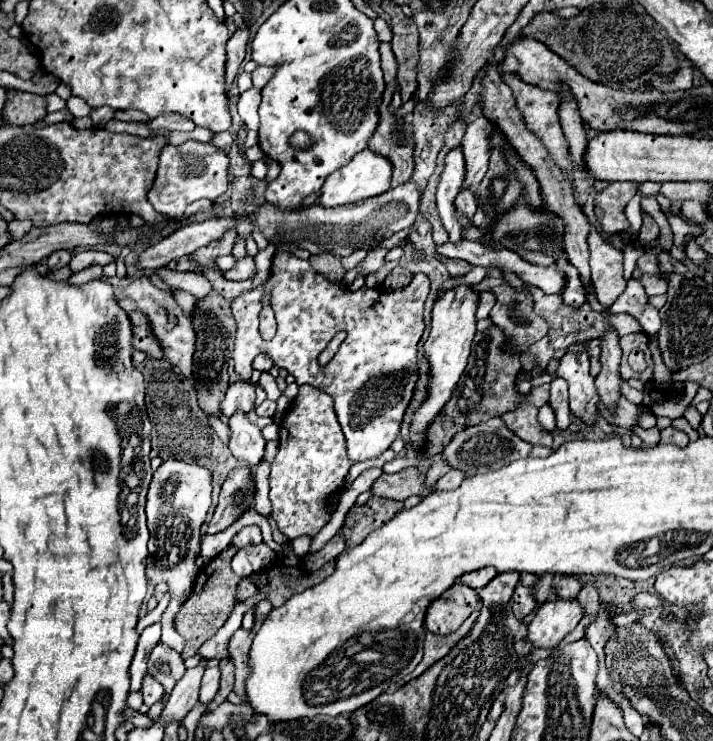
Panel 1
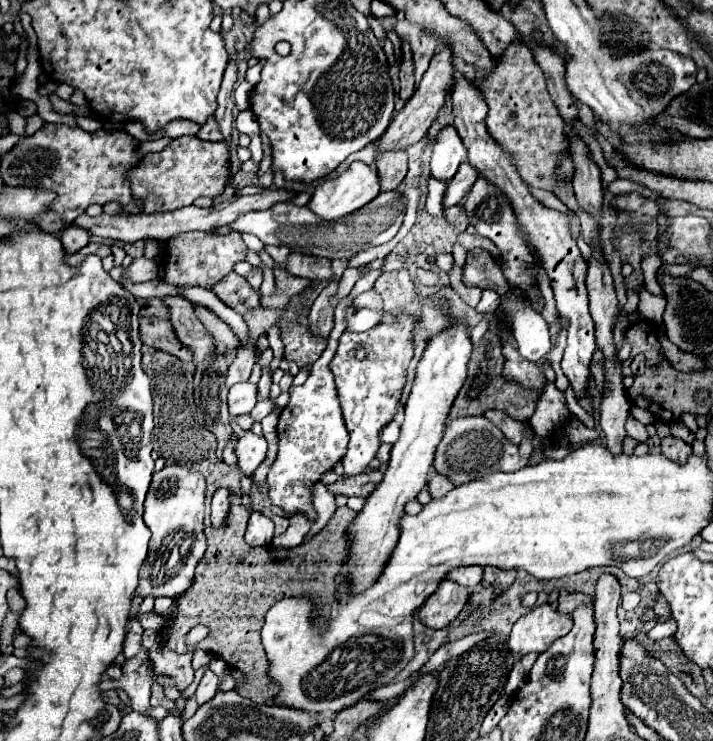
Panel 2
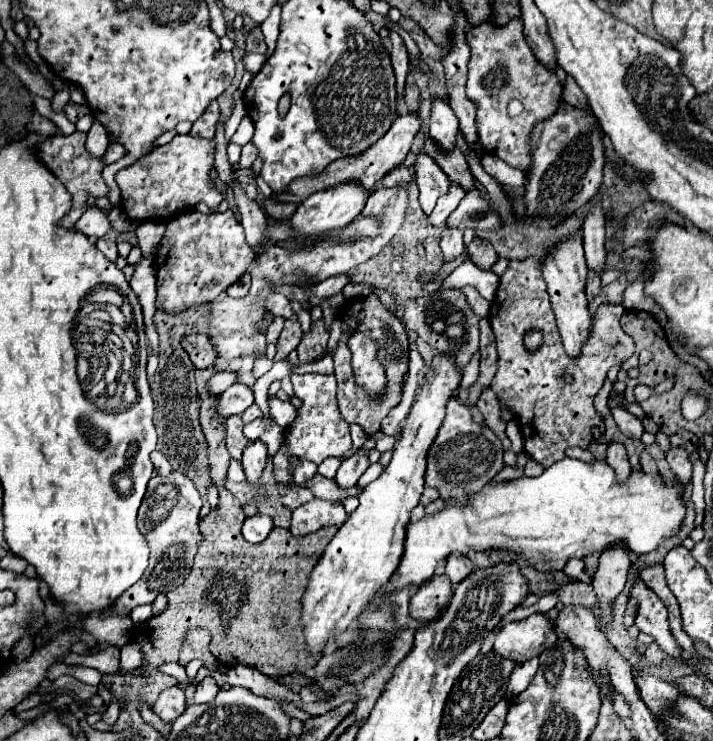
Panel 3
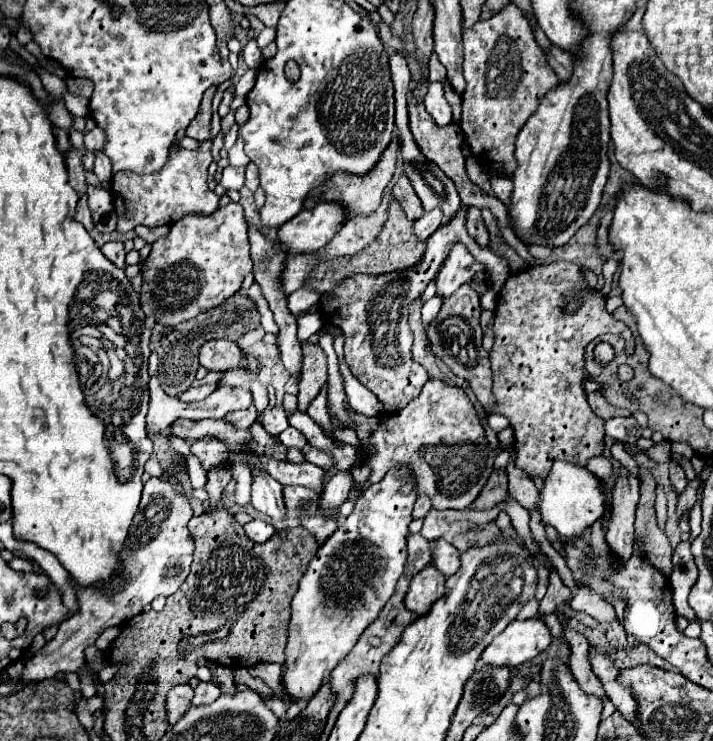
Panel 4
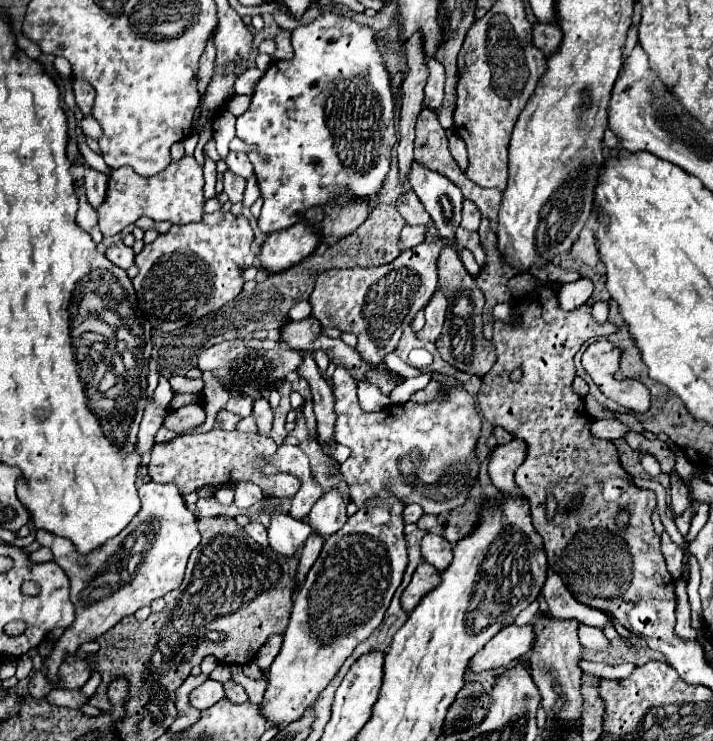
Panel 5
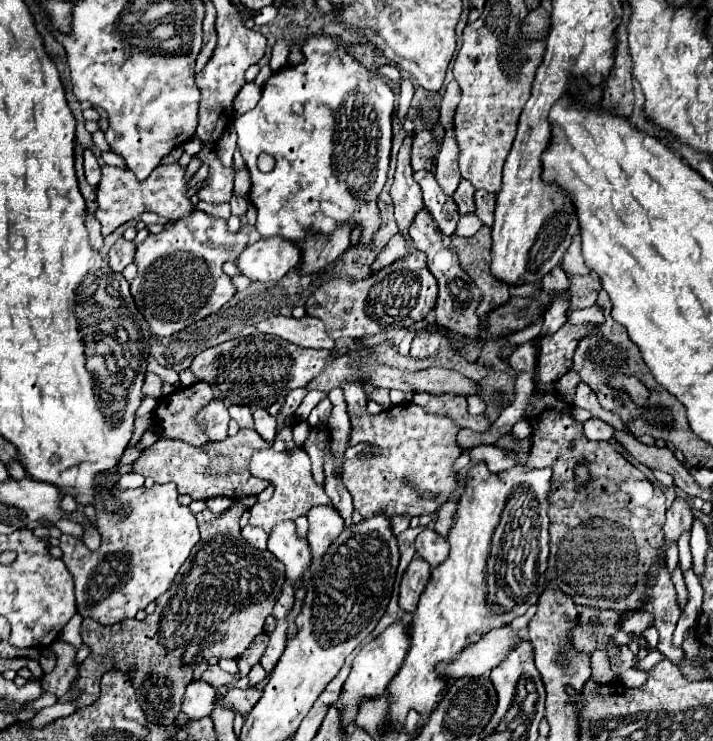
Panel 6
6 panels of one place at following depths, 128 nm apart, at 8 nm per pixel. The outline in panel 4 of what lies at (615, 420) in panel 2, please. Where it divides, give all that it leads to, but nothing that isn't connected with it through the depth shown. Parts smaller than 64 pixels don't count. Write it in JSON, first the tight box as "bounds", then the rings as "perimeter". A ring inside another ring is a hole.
{"bounds":[606,470,640,560],"perimeter":[[[622,470],[612,488],[612,512],[608,518],[606,540],[610,548],[622,558],[628,560],[634,544],[634,514],[638,504],[640,482],[630,472]]]}

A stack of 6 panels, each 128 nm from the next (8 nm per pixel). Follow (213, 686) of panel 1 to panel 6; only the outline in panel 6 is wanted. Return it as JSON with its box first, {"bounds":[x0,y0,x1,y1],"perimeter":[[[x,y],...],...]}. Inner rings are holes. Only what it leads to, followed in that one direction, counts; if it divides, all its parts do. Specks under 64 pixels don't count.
{"bounds":[182,680,216,720],"perimeter":[[[198,680],[186,688],[186,694],[182,698],[182,712],[190,720],[200,720],[204,716],[210,716],[214,702],[216,702],[216,690],[210,684]]]}

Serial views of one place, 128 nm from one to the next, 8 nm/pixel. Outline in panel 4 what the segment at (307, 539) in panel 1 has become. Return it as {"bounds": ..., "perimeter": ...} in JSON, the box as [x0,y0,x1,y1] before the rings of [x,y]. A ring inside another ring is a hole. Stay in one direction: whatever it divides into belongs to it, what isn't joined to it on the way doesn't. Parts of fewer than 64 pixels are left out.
{"bounds":[250,422,272,448],"perimeter":[[[254,422],[252,426],[250,426],[250,434],[252,434],[252,440],[262,448],[262,446],[270,446],[272,444],[272,438],[270,438],[270,434],[262,428],[262,424],[258,424],[258,422]]]}

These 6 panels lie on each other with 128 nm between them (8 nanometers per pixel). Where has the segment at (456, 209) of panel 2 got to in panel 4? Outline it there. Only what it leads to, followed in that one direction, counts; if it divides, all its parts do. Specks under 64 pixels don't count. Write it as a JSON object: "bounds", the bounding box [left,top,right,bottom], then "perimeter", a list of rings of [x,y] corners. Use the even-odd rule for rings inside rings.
{"bounds":[436,244,484,300],"perimeter":[[[458,244],[444,262],[444,268],[436,276],[436,294],[440,294],[442,300],[446,300],[446,296],[456,292],[456,288],[468,282],[478,270],[484,270],[484,266],[476,264],[476,260],[472,260],[472,254],[462,244]]]}

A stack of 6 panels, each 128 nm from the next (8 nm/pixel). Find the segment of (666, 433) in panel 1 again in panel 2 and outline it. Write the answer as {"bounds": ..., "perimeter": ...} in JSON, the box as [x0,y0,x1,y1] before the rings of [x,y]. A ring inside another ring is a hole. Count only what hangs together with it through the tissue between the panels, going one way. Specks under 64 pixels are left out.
{"bounds":[662,438,692,464],"perimeter":[[[662,438],[662,454],[674,460],[676,464],[686,464],[686,460],[692,456],[692,446],[678,440],[678,438]]]}

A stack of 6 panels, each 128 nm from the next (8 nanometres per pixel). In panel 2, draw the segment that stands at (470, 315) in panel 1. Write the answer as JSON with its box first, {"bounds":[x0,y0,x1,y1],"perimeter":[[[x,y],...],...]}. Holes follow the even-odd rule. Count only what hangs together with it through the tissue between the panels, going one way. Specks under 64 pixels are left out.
{"bounds":[340,324,472,594],"perimeter":[[[454,324],[454,328],[448,328],[448,332],[440,332],[440,336],[434,336],[428,342],[418,362],[414,386],[406,402],[406,414],[400,428],[400,438],[392,446],[390,462],[384,472],[384,478],[374,488],[374,492],[366,498],[364,508],[356,514],[356,518],[350,522],[346,530],[350,556],[342,564],[340,576],[348,576],[348,578],[340,578],[340,580],[350,582],[352,594],[364,592],[366,588],[378,582],[400,538],[400,518],[404,516],[404,506],[416,500],[416,496],[428,484],[434,450],[442,440],[444,424],[448,420],[452,402],[456,400],[460,388],[464,386],[466,364],[470,360],[470,354],[472,354],[472,342],[468,332],[464,332],[460,324]]]}

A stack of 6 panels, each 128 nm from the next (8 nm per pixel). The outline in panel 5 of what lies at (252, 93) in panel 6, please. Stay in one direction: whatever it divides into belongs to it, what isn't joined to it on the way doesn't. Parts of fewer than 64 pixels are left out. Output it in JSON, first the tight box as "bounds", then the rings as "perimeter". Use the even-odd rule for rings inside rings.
{"bounds":[228,94,252,116],"perimeter":[[[250,94],[234,96],[234,98],[230,100],[230,104],[228,104],[228,110],[230,110],[234,116],[240,116],[240,114],[244,114],[244,112],[248,110],[248,106],[250,106],[250,100],[252,100],[252,96],[250,96]]]}

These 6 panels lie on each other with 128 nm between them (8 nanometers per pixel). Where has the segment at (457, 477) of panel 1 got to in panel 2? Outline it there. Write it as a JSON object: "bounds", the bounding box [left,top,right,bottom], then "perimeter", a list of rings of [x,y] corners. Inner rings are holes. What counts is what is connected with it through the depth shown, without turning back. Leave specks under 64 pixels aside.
{"bounds":[428,474,454,498],"perimeter":[[[436,474],[430,476],[428,492],[430,492],[432,498],[442,498],[442,496],[446,496],[452,488],[454,488],[454,484],[452,484],[450,480],[444,480],[444,476],[436,476]]]}

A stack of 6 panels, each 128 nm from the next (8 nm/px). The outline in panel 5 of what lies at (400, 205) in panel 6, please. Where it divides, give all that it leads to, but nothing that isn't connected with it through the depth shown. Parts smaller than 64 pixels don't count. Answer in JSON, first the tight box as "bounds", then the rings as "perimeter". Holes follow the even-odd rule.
{"bounds":[398,36,428,192],"perimeter":[[[412,36],[406,46],[406,58],[410,72],[402,82],[402,110],[400,110],[400,144],[398,144],[398,176],[402,182],[402,192],[410,190],[408,176],[412,168],[412,148],[414,148],[414,126],[416,118],[422,110],[424,100],[424,84],[428,78],[428,70],[424,68],[424,56],[420,48],[420,36]]]}

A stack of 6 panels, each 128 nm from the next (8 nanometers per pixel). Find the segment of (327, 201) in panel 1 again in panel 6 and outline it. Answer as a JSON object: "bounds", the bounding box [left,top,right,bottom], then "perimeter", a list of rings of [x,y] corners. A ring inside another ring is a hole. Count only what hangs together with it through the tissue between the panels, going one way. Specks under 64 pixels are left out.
{"bounds":[236,240,300,282],"perimeter":[[[258,240],[242,250],[236,266],[252,282],[280,280],[300,262],[300,248],[288,240]]]}

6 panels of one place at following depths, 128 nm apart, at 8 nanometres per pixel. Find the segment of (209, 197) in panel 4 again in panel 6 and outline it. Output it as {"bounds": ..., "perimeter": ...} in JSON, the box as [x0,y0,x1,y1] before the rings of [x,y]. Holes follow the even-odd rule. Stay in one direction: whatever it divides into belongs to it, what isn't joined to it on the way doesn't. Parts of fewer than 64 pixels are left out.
{"bounds":[96,162,194,236],"perimeter":[[[178,162],[168,166],[160,164],[144,182],[138,182],[130,170],[122,170],[116,166],[102,166],[102,178],[96,188],[98,192],[96,218],[102,224],[102,236],[112,234],[118,226],[122,226],[132,218],[138,218],[142,212],[156,212],[158,216],[164,216],[168,220],[186,218],[194,210],[192,202],[186,198],[186,182],[188,178],[184,176],[184,168]]]}

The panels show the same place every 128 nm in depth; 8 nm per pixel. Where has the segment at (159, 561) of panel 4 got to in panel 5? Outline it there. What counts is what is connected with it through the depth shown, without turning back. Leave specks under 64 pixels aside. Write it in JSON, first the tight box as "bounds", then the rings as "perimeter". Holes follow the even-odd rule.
{"bounds":[36,484,200,682],"perimeter":[[[142,484],[138,488],[138,496],[142,500],[142,508],[132,522],[118,536],[88,554],[80,554],[72,540],[46,530],[36,532],[36,540],[42,546],[52,548],[54,562],[68,574],[70,600],[76,608],[76,622],[72,622],[72,626],[68,626],[68,630],[60,636],[48,660],[48,678],[52,682],[56,682],[56,672],[64,654],[74,654],[82,642],[94,640],[122,618],[134,614],[142,606],[150,606],[152,600],[182,584],[188,556],[200,544],[196,516],[186,508],[178,488],[172,484]]]}

